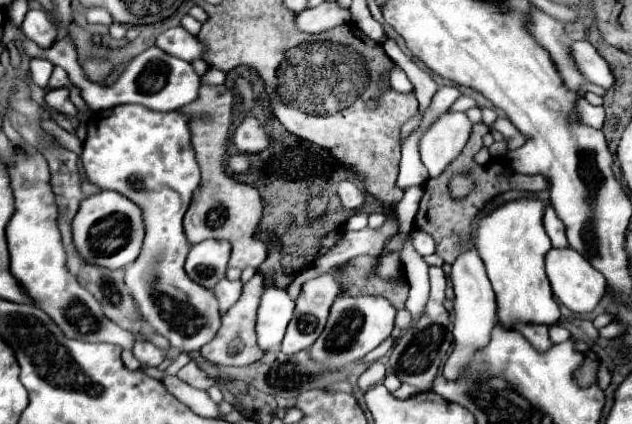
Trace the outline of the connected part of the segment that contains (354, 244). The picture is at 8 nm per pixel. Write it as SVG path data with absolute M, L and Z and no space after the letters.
M386 204L386 208L388 208L388 218L386 218L386 222L384 222L384 226L380 230L372 230L372 228L364 228L364 230L358 230L358 232L348 230L334 248L330 248L324 256L320 256L310 268L296 274L296 278L288 286L290 298L296 300L304 282L308 282L312 278L318 278L322 274L328 274L338 264L344 264L344 262L348 262L348 260L352 260L356 256L362 256L362 254L378 256L382 252L382 248L384 248L384 240L398 232L394 206Z

